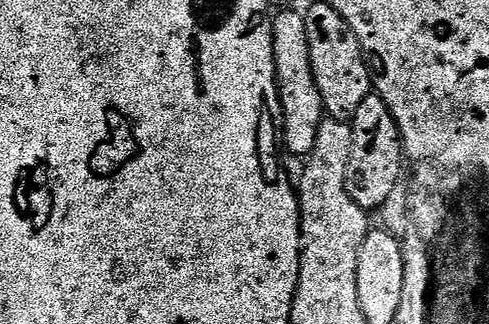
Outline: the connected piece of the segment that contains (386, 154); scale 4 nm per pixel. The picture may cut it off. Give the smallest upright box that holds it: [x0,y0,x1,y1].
[345,93,403,213]

